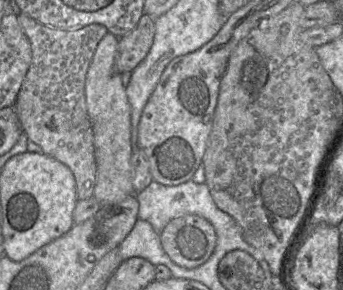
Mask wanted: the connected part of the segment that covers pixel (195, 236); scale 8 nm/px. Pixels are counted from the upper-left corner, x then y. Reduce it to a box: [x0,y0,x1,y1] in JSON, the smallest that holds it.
[160,214,216,269]

